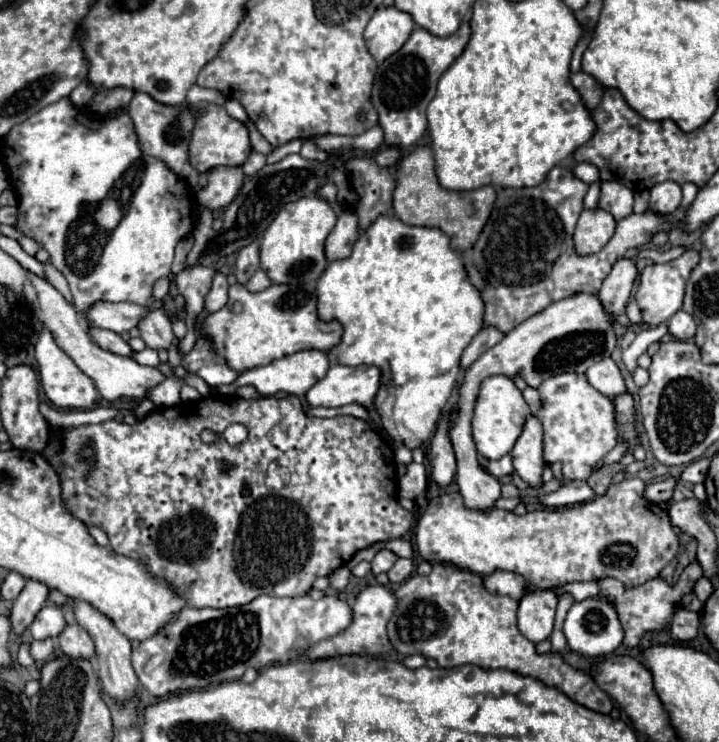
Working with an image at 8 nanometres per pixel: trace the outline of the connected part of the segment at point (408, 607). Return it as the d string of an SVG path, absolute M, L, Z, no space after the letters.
M435 563L429 575L409 577L395 595L399 605L387 623L387 633L391 645L401 655L431 657L443 669L467 663L481 669L509 669L553 685L575 703L597 713L609 713L613 709L611 697L601 691L587 673L573 669L561 653L537 653L535 643L517 629L517 601L507 595L489 593L481 583L481 575L473 575L449 563Z

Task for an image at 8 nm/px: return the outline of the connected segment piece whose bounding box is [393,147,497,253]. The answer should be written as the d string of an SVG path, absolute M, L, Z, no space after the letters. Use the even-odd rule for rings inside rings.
M417 147L411 155L403 157L399 163L397 187L393 191L393 211L395 211L397 219L401 219L407 225L439 227L451 239L451 249L461 253L461 251L471 249L475 245L475 241L479 239L479 235L481 235L481 231L483 231L483 227L491 215L495 199L497 199L497 195L495 195L493 187L479 187L473 191L447 191L447 189L443 189L437 181L437 175L435 175L435 159L433 159L431 149L429 147Z

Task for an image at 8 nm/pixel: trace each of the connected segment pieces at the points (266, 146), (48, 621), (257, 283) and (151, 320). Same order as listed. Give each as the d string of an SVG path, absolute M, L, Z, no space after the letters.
M247 121L245 125L247 125L247 129L249 129L249 137L251 137L251 147L253 147L253 151L267 155L267 153L273 149L271 143L269 143L269 141L255 129L255 125L253 125L251 121Z
M45 605L37 613L37 619L33 619L33 623L29 625L29 631L33 639L47 639L47 637L57 637L65 625L67 623L63 619L61 609L55 605Z
M257 269L255 275L247 281L247 289L249 289L249 291L263 291L263 289L267 289L269 285L271 285L271 281L269 281L269 277L265 275L263 269Z
M149 311L145 319L137 325L141 339L147 343L151 349L167 349L173 343L173 331L171 331L171 321L163 311Z

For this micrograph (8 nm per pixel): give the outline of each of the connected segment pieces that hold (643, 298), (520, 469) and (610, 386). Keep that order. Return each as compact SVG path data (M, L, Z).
M687 249L679 259L673 259L673 261L663 263L663 265L649 265L643 269L635 299L637 299L637 305L641 307L643 321L649 327L657 327L657 325L665 323L671 315L675 315L681 309L685 283L687 283L689 275L697 263L699 263L699 253L695 249Z
M531 413L527 415L523 433L517 439L511 455L513 455L515 473L523 481L535 487L541 487L541 473L543 473L545 461L543 461L543 427L537 415L531 415Z
M605 357L597 363L593 363L593 367L589 367L585 375L587 375L589 383L611 401L617 399L617 395L623 395L627 391L621 371L611 357Z

